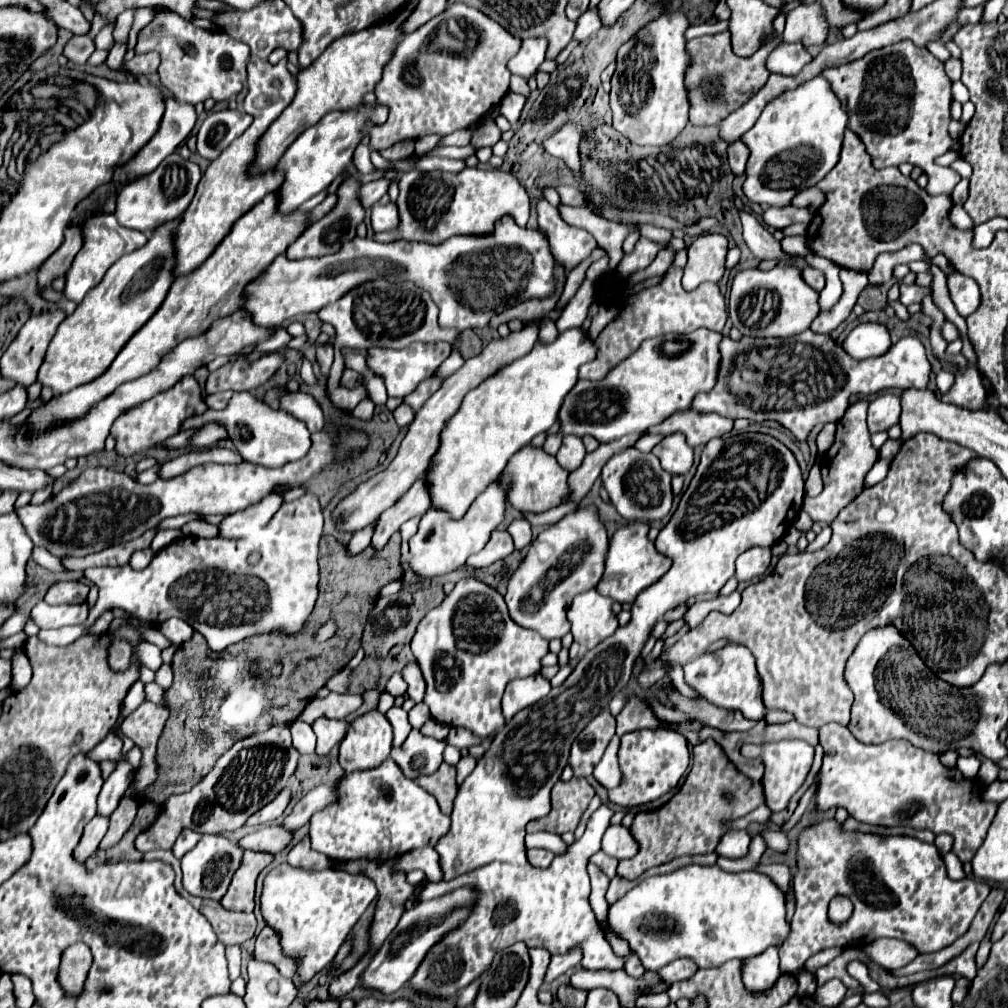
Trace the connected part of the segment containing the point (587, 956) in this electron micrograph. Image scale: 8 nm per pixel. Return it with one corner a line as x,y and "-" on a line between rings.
601,806
593,812
589,820
589,830
575,840
563,854
557,854
547,868
515,866
507,862
491,862
475,872
461,875
451,882
427,882
421,891
421,900
431,900
443,896
455,888
465,886
469,882
479,890
479,900
469,916
469,920
449,932
439,944
435,944
425,960
421,962
417,974
411,978
415,990
423,990
429,994
451,996
457,990
469,986
483,970
491,966
493,956
509,948
515,942
525,942
529,948
539,946
547,948
551,954
563,954
573,946
583,948
581,966
587,970
619,970
623,968
623,960
613,954
609,942
605,940
601,928
597,926
595,914
589,904
589,874
587,862
589,858
601,850
601,838
609,826
609,818
613,810

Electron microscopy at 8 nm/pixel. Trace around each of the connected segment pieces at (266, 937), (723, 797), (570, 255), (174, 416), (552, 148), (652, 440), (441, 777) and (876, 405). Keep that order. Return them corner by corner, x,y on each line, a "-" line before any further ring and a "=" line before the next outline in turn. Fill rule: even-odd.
265,926
257,940
259,940
259,946
255,946
255,956
263,962
275,964
275,968
279,968
279,972
285,978
293,978
297,964
291,964
291,960
283,956
279,946
279,936
275,936
275,932
269,926
=
705,740
693,748
695,762
679,792
659,810
641,812
633,820
633,836
637,838
639,852
633,858
617,864
617,874
627,880
639,878
645,870
661,866
677,856
685,854
709,854
725,834
725,818
737,818
737,804
761,804
761,784
745,778
725,756
723,748
715,740
=
539,198
535,208
539,228
547,232
551,252
559,264
563,264
565,268
575,268
583,258
587,258
595,250
595,238
583,228
565,224
557,208
551,206
545,198
=
183,378
171,390
167,390
167,392
131,408
129,412
121,414
113,423
110,434
117,436
117,452
123,456
129,456
129,454
135,454
141,450
155,448
157,442
177,434
179,426
185,418
201,414
205,410
207,410
207,406
201,398
201,390
199,390
197,380
195,378
-
122,422
125,422
127,428
124,428
124,425
120,426
=
569,122
563,124
553,136
549,136
543,142
545,152
555,158
561,158
577,178
581,178
581,156
579,156
581,138
583,138
583,126
=
647,434
647,436
643,436
643,438
635,444
635,448
641,450
641,452
651,452
651,448
653,448
655,444
659,444
663,438
665,438
663,434
=
441,764
441,768
431,774
431,776
421,776
417,780
421,788
425,788
429,794
433,794
441,806
443,814
449,814
453,808
453,800
457,794
457,784
455,784
455,768
449,764
=
891,394
877,396
869,404
869,416
867,416
869,432
875,434
881,430
889,430
893,424
899,422
899,414
901,414
901,404
897,396

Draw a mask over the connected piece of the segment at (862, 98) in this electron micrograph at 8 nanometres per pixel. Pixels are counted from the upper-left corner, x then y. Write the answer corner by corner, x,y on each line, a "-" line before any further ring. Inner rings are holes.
903,40
897,44
885,46
881,50
873,50
865,58
855,60
851,64
823,70
823,78
829,80
835,96
839,96
843,110
849,116
849,130
853,130
863,140
867,154
871,156
871,162
875,168
881,170
887,166
899,166
903,162
909,162
913,166
919,166
929,176
927,192
931,196
953,192
953,188
961,180
961,176
951,168
935,166
935,162
933,162
937,156
945,154
953,144
953,140
947,132
949,122
951,122
949,106
953,100
951,98
951,80
947,78
941,60
937,60
927,48
917,48
915,44
911,44
911,40

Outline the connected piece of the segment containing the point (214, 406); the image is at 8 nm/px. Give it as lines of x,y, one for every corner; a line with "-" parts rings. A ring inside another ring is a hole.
221,392
221,394
213,394
213,396
205,396
205,402
211,410
223,410
231,396
233,396
233,392

